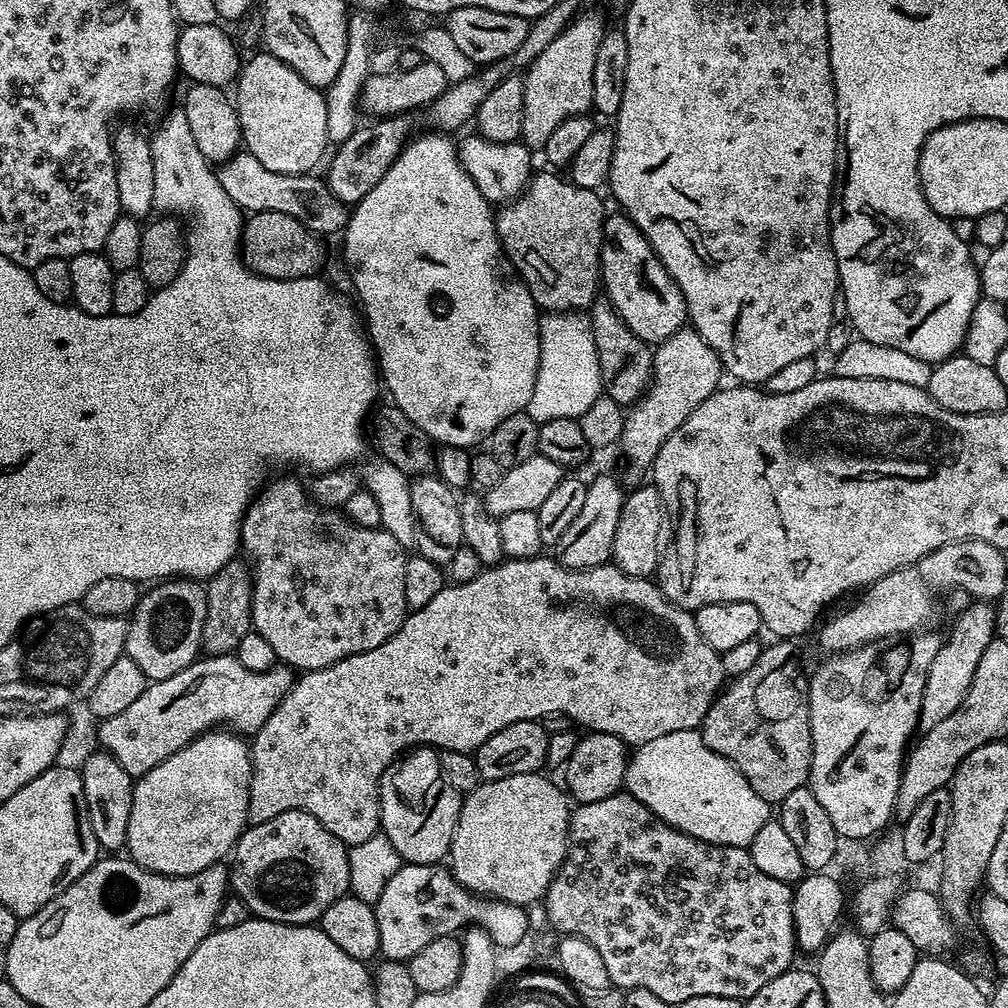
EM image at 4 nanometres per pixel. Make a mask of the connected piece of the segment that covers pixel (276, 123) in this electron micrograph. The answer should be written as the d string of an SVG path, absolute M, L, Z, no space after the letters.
M267 54L256 56L252 64L245 63L242 68L242 78L234 84L234 103L236 113L242 122L242 140L250 146L254 158L262 162L262 166L275 168L278 174L305 175L320 159L323 161L324 144L329 143L328 131L326 130L326 99L325 93L319 88L310 86L306 78L302 78L296 72L290 70L278 58Z

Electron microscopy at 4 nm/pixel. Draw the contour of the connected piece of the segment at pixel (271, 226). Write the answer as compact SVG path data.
M253 212L242 224L242 259L257 276L303 280L317 275L324 264L321 237L291 212Z

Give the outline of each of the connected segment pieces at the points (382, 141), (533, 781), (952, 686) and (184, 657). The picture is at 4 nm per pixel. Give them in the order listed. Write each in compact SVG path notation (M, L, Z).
M407 115L386 116L375 121L373 128L357 127L335 149L336 153L327 161L328 176L326 183L328 188L343 204L355 206L372 187L390 170L390 166L400 157L400 152L410 139L408 133Z
M539 771L527 772L526 774L518 774L510 778L502 778L501 780L489 780L481 783L480 787L475 788L473 792L467 793L463 797L460 806L460 817L456 823L456 833L452 839L452 851L450 853L450 871L469 892L477 896L486 896L494 900L505 900L507 904L519 904L521 906L529 906L535 902L543 901L544 895L548 893L548 887L552 885L552 880L556 876L556 872L564 864L564 859L568 853L568 821L570 819L569 797L566 795L565 789L560 788L552 780L540 776Z
M972 602L969 608L961 610L956 625L949 630L948 636L946 632L946 639L941 643L938 654L934 654L934 662L930 662L930 670L926 674L918 725L921 733L934 730L938 722L950 718L950 714L962 706L970 690L970 682L974 682L974 670L978 670L978 661L995 636L996 609L991 603Z
M168 578L149 588L130 613L124 651L149 681L165 680L186 670L201 655L208 593L203 583L191 578Z

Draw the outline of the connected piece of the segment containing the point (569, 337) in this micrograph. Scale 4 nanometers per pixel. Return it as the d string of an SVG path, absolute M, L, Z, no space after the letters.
M548 312L539 317L539 322L540 361L538 362L538 374L534 382L534 392L530 394L526 411L539 422L553 420L554 418L575 420L582 414L586 414L586 410L590 410L590 406L594 406L595 400L602 396L604 387L598 353L595 350L594 338L591 334L591 326L583 315L576 312Z

